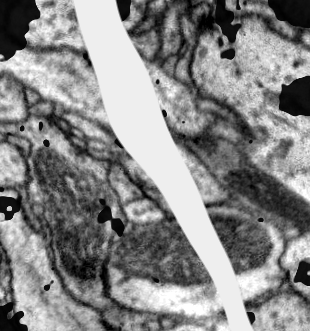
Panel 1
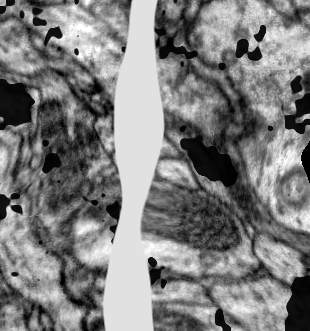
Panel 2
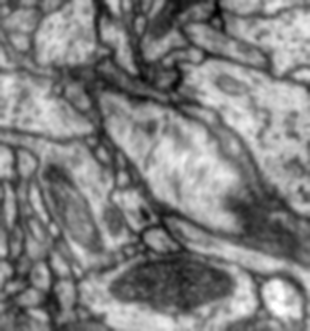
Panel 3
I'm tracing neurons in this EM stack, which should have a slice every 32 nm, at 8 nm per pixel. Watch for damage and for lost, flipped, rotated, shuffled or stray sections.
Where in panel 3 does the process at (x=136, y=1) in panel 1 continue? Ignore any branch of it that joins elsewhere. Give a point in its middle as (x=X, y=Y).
(x=70, y=37)

